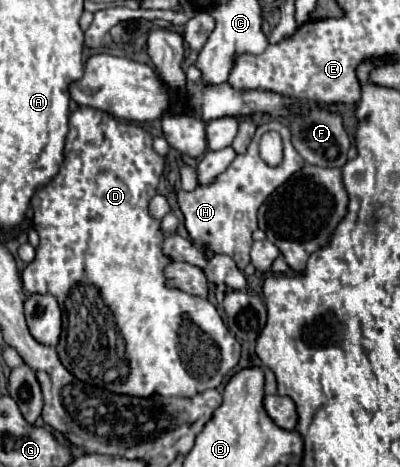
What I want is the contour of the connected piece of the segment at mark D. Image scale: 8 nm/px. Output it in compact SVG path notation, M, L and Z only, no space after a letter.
M81 106L69 114L69 134L65 140L65 158L59 168L59 174L55 178L51 178L43 188L39 188L31 198L31 208L35 210L35 216L33 216L35 230L41 240L39 240L39 246L35 248L35 260L31 264L27 264L27 268L23 270L21 276L23 276L23 286L29 294L41 294L41 284L45 284L47 294L53 294L57 298L57 302L63 310L63 338L57 344L57 354L59 354L63 366L71 374L75 374L77 378L81 378L83 382L89 382L89 384L93 384L93 380L99 380L107 390L117 390L119 394L149 396L149 394L157 392L157 394L193 396L193 394L199 394L201 390L217 388L223 382L227 372L237 366L241 346L229 334L217 308L209 300L205 300L201 296L193 296L181 288L169 286L169 282L167 282L167 276L163 270L173 260L167 254L163 254L163 242L169 235L160 230L162 229L161 220L156 220L149 214L149 200L157 192L157 184L163 174L165 160L163 160L163 156L159 156L153 150L151 144L153 144L151 132L147 132L145 128L135 126L135 124L123 124L123 120L117 120L103 110Z

